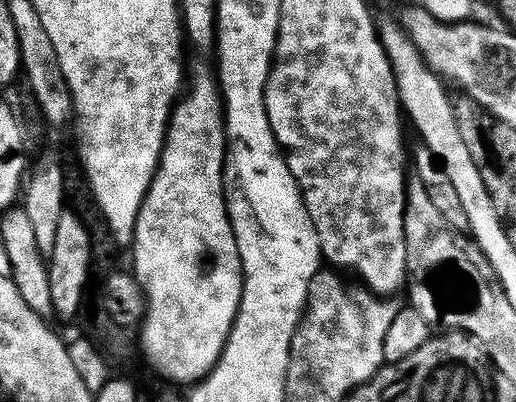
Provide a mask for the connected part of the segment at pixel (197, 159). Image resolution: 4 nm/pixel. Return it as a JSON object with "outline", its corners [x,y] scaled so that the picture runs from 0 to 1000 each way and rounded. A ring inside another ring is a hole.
{"outline":[[[382,144],[368,164],[364,157],[362,221],[337,251],[328,284],[320,363],[281,495],[273,500],[254,604],[254,679],[281,731],[269,871],[281,878],[291,915],[329,940],[335,955],[380,955],[413,918],[432,876],[467,744],[467,639],[436,515],[436,368],[436,276],[417,164],[407,147],[403,154]]]}

